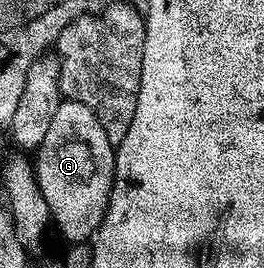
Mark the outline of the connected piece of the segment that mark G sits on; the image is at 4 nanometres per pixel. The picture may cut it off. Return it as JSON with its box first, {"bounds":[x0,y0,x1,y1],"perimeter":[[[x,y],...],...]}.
{"bounds":[33,102,115,243],"perimeter":[[[60,102],[49,132],[45,132],[45,140],[34,155],[33,167],[54,225],[59,225],[68,243],[86,243],[103,223],[115,179],[115,151],[105,128],[101,128],[101,120],[85,104]]]}

